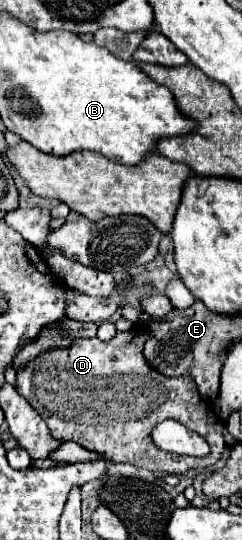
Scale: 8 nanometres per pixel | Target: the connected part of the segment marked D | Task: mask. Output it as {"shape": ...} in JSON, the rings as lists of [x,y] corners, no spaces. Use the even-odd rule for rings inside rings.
{"shape":[[[134,327],[128,333],[114,335],[110,341],[100,341],[98,337],[74,339],[74,343],[70,347],[42,351],[36,359],[28,361],[16,373],[16,389],[42,415],[42,419],[46,421],[50,435],[54,439],[76,441],[86,449],[104,453],[112,461],[134,463],[138,467],[150,469],[154,473],[172,473],[172,475],[184,475],[190,469],[208,467],[208,465],[216,463],[226,447],[224,435],[222,435],[224,421],[218,419],[218,415],[214,413],[210,403],[202,401],[202,397],[196,389],[196,383],[188,375],[168,379],[168,377],[160,375],[158,371],[154,371],[142,355],[144,341],[146,341],[146,331],[142,327]],[[168,417],[174,417],[180,423],[184,423],[188,429],[192,429],[200,435],[206,435],[206,441],[212,449],[210,455],[182,457],[182,455],[174,455],[174,453],[166,453],[166,451],[158,449],[150,439],[150,431],[156,423],[160,423]]]}

